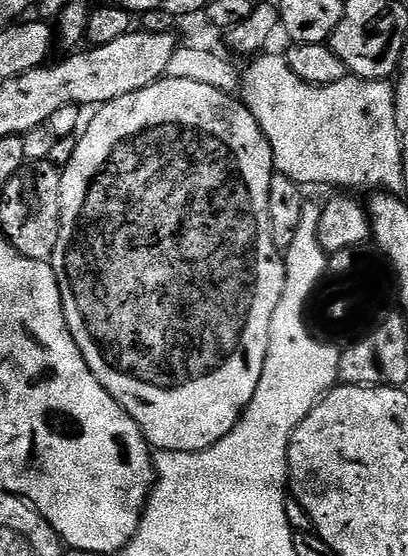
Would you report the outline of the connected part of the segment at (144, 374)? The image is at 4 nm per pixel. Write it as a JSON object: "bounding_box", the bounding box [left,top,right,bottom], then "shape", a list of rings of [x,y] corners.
{"bounding_box":[52,76,286,453],"shape":[[[165,76],[162,80],[144,87],[132,95],[124,95],[120,99],[109,101],[95,113],[98,114],[87,123],[86,130],[80,133],[76,151],[72,151],[72,159],[62,169],[62,222],[60,223],[60,239],[56,239],[56,251],[52,264],[56,283],[60,287],[64,319],[76,347],[80,347],[80,351],[84,355],[88,367],[96,375],[96,379],[122,404],[124,411],[128,411],[128,415],[132,415],[132,419],[140,426],[142,433],[146,436],[146,442],[150,446],[158,451],[188,451],[189,453],[207,449],[220,439],[224,439],[224,435],[228,435],[228,431],[232,431],[232,427],[236,427],[236,423],[241,419],[242,412],[248,407],[252,395],[256,395],[256,387],[260,383],[260,375],[264,371],[264,359],[268,355],[272,311],[276,311],[276,303],[280,303],[280,295],[284,295],[286,262],[283,254],[276,247],[276,243],[272,243],[272,231],[268,219],[268,191],[276,172],[272,147],[268,143],[264,131],[260,131],[252,111],[248,111],[241,100],[235,99],[229,93],[216,91],[216,87],[204,87],[204,83],[192,83],[192,79],[172,79]]]}

